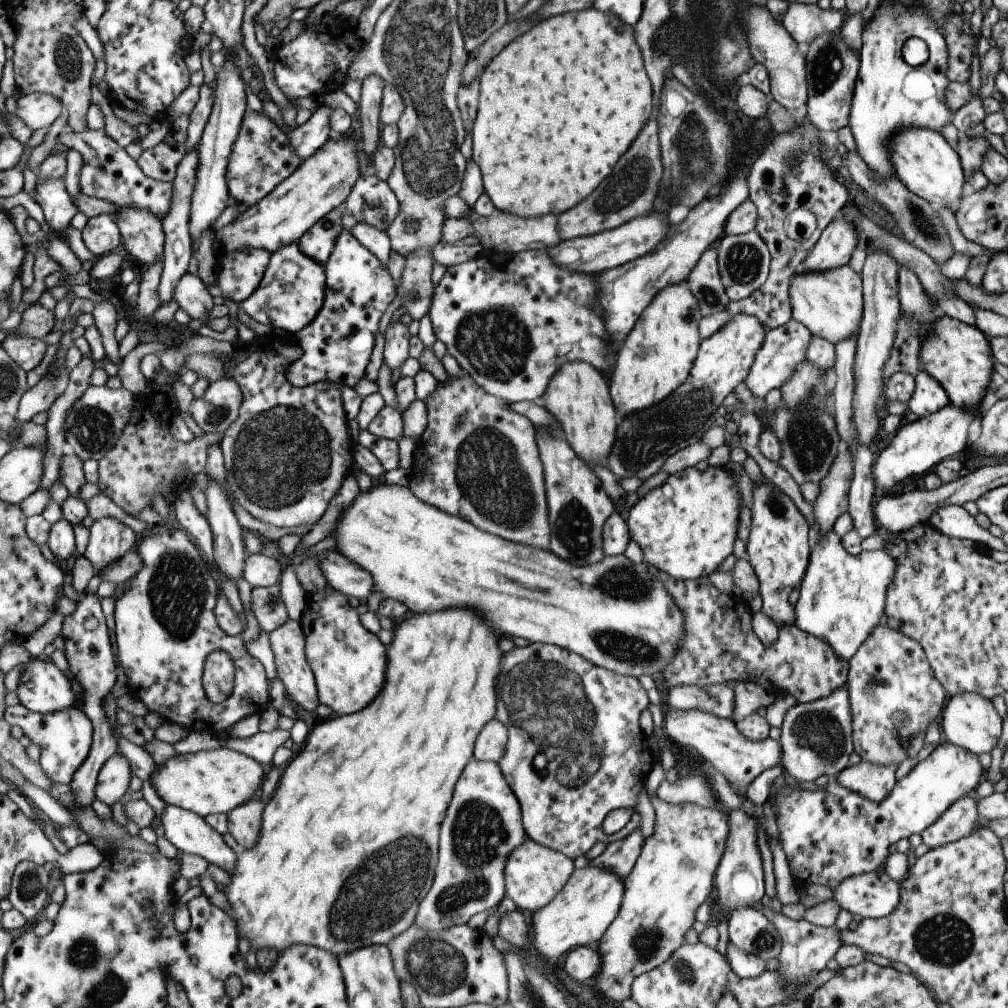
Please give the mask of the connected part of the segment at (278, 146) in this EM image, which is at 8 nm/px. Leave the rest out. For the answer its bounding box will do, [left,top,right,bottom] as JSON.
[225,110,301,208]

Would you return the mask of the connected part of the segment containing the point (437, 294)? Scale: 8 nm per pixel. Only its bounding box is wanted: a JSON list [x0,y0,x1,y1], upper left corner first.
[428,248,616,404]

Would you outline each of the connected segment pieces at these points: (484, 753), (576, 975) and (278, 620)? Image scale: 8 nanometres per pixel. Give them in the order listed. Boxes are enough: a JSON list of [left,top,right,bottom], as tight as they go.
[[472,722,506,762],[563,946,599,982],[250,583,289,633]]

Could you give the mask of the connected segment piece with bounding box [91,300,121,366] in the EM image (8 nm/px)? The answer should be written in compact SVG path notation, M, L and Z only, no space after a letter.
M108 300L96 304L91 314L101 337L103 354L107 355L107 358L118 366L121 359L118 357L118 342L113 339L113 330L116 325L115 316L117 316L113 304L109 303Z

